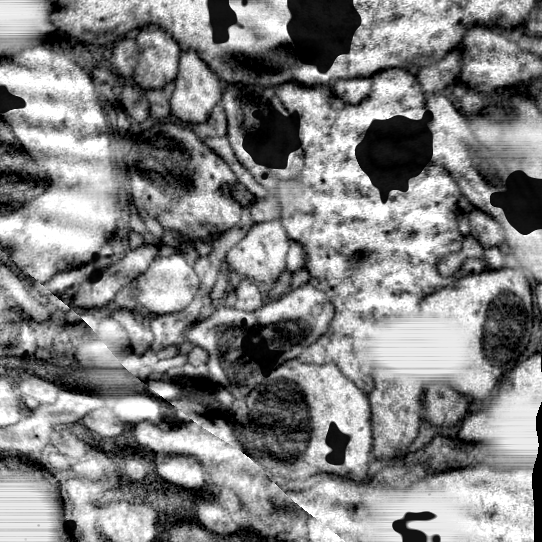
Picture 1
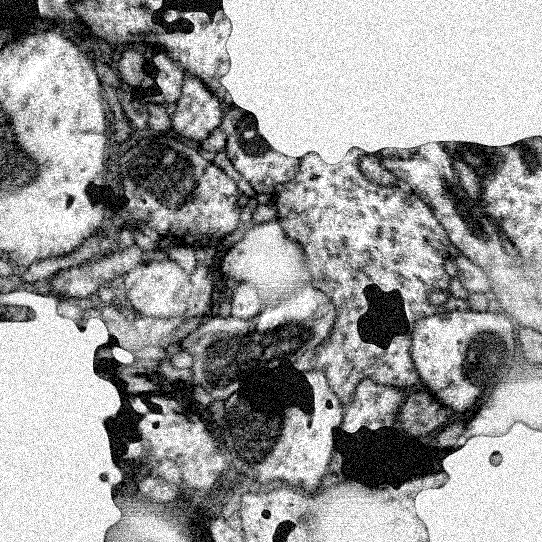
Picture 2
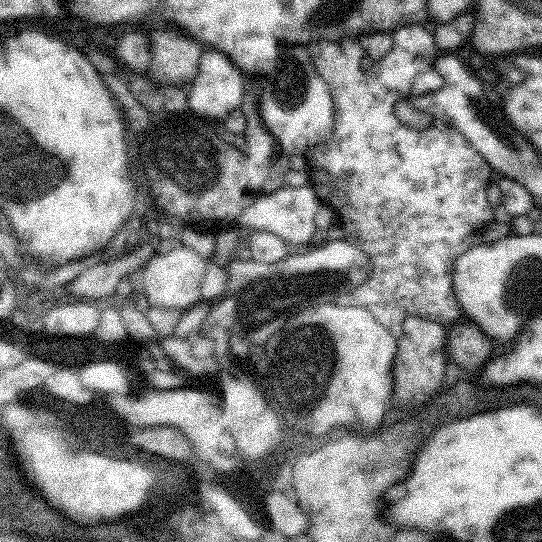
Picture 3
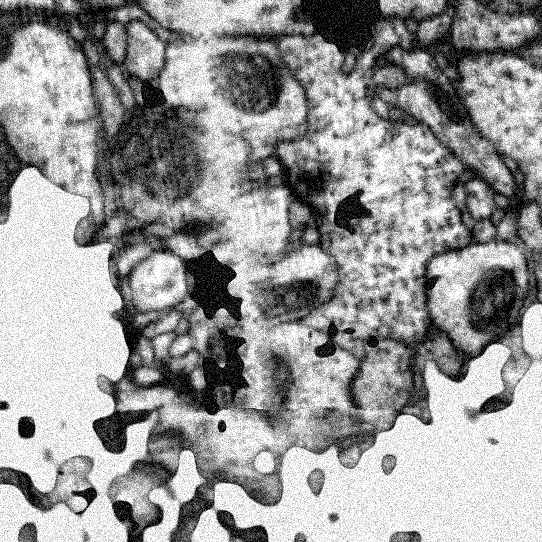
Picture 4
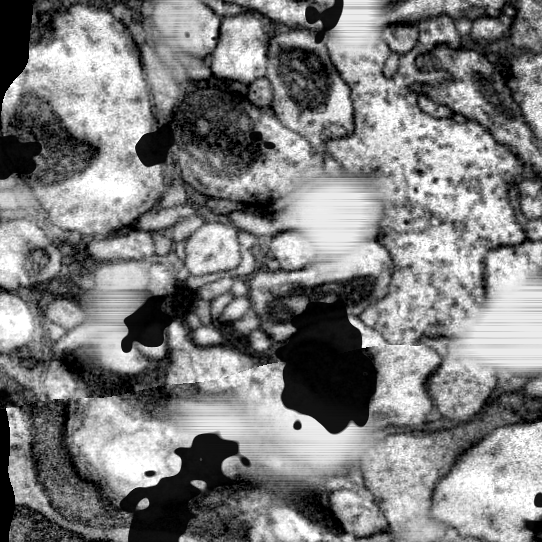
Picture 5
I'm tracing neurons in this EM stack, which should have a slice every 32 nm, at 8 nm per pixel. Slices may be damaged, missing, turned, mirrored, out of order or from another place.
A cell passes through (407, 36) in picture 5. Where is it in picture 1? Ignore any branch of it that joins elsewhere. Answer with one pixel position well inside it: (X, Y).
(352, 91)

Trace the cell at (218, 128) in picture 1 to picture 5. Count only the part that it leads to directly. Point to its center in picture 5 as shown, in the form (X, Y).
(260, 94)

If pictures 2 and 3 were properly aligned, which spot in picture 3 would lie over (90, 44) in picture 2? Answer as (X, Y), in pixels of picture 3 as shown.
(77, 35)

